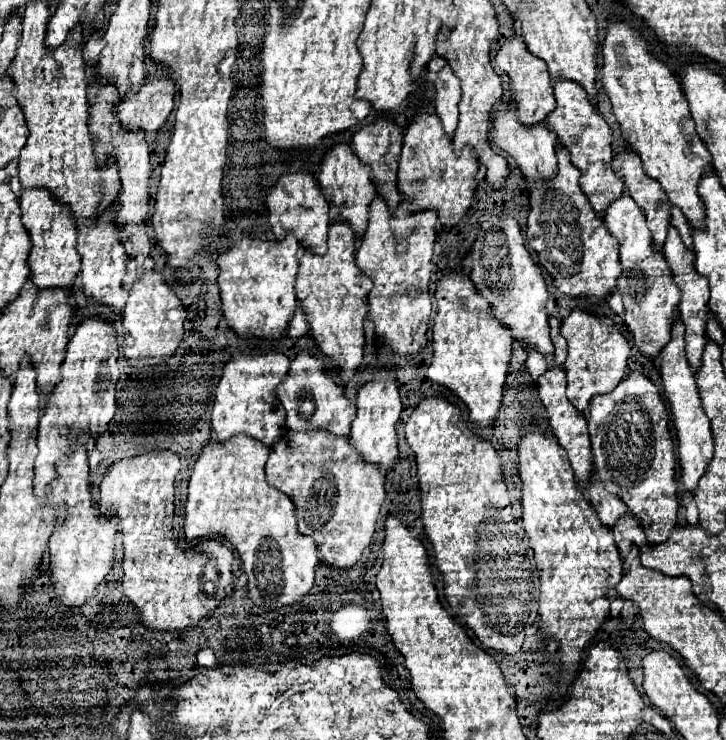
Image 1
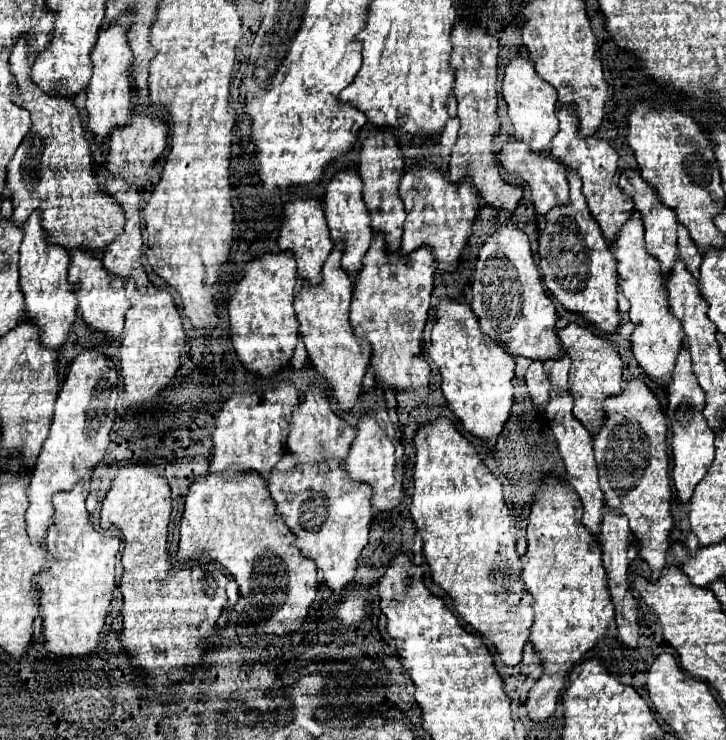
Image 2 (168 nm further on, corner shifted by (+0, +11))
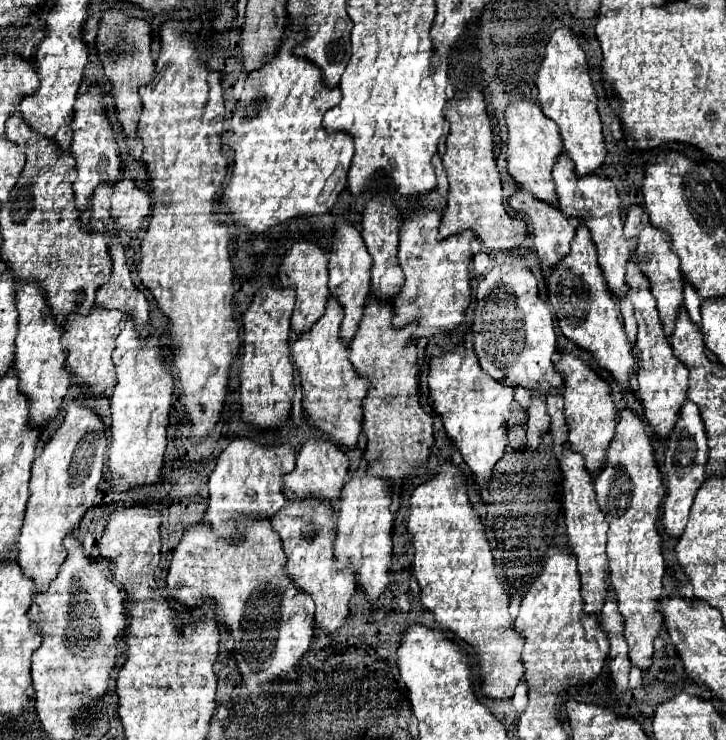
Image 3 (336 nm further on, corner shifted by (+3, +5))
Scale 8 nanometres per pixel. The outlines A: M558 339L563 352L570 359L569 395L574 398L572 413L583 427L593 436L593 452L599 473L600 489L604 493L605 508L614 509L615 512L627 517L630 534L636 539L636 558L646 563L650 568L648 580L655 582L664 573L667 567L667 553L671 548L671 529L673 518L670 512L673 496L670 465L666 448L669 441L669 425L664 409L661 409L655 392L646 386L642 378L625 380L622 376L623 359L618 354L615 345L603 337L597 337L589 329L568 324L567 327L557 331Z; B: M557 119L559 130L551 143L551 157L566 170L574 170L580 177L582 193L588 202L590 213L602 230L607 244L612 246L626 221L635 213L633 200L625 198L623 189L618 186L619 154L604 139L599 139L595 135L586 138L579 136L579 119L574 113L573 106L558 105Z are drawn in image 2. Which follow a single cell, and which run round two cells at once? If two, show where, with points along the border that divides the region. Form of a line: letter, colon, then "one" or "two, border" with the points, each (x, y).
A: two, border (625, 383), (622, 392), (609, 396), (602, 403), (605, 412), (604, 421), (593, 436)
B: one

